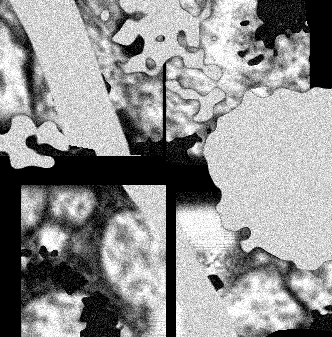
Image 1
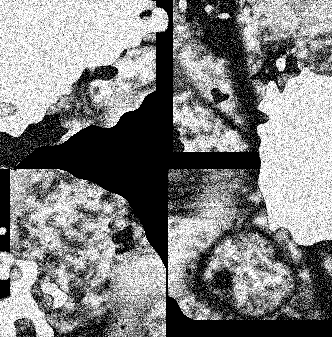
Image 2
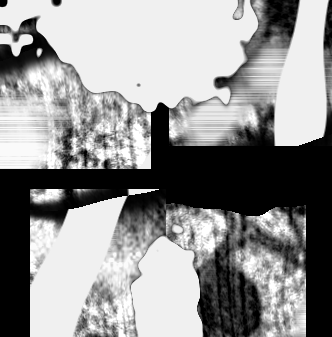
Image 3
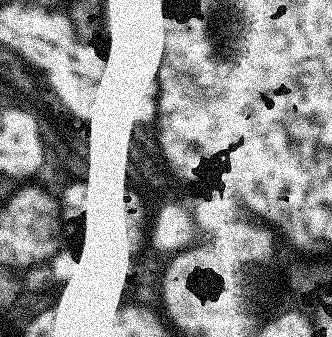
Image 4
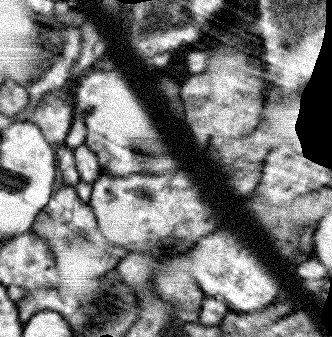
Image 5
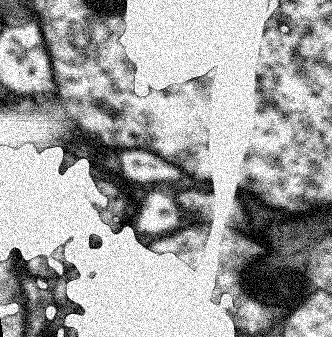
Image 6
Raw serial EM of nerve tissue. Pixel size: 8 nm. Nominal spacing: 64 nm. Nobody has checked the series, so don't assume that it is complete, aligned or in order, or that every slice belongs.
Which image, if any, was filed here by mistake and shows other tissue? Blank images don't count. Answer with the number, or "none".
5

